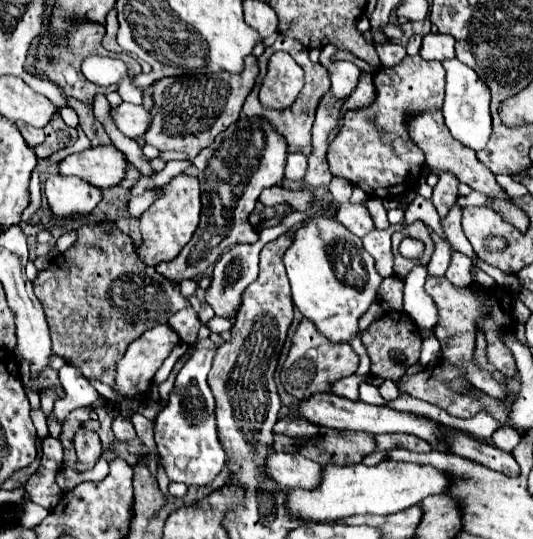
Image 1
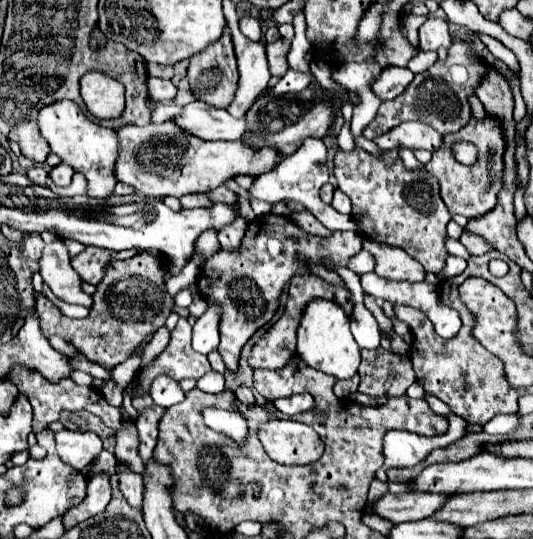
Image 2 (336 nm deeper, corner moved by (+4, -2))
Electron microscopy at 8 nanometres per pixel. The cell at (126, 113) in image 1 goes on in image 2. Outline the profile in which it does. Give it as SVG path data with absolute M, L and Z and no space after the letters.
M204 101L184 105L182 113L170 119L180 131L206 141L234 141L246 131L244 119L234 119L226 109L214 109Z

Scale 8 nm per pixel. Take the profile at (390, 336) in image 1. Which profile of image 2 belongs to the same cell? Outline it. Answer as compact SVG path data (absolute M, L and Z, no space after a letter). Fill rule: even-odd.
M382 347L362 349L362 363L358 367L360 387L358 391L370 397L382 395L404 395L406 389L416 381L412 363L408 357L394 355ZM390 371L396 371L398 377L392 377Z

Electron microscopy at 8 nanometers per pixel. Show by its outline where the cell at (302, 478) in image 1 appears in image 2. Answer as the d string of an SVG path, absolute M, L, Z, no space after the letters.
M386 493L372 503L372 511L392 523L420 521L432 515L446 495L412 495L412 493Z

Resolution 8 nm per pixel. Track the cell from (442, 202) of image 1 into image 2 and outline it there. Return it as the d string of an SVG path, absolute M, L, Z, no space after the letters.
M360 147L350 155L338 149L334 175L338 189L352 199L352 217L364 227L366 237L402 247L430 273L440 273L444 269L448 257L444 237L450 215L438 195L436 179L426 171L404 169L398 151L384 151L382 159L376 159Z

